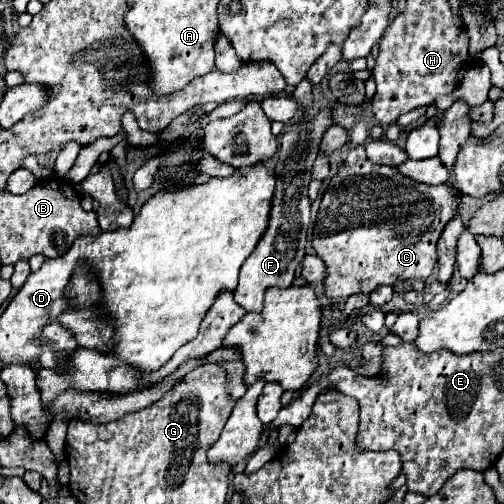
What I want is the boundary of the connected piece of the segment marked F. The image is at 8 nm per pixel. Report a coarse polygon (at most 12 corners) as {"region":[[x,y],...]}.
{"region":[[332,110],[288,126],[268,228],[240,268],[234,300],[262,308],[304,258],[308,184]]}

